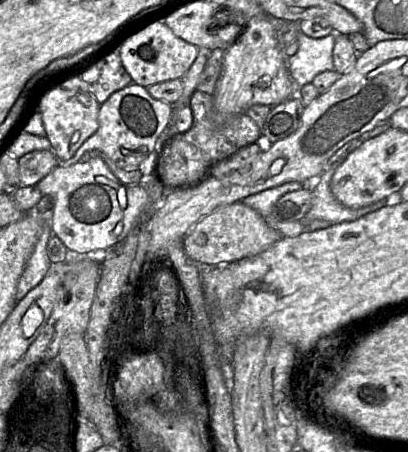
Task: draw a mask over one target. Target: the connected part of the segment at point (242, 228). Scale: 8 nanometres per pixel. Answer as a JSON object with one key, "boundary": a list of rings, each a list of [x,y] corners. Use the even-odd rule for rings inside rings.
{"boundary":[[[238,201],[216,208],[195,223],[184,235],[182,246],[193,262],[199,266],[210,266],[254,256],[281,237],[285,236],[272,228],[260,213]]]}

